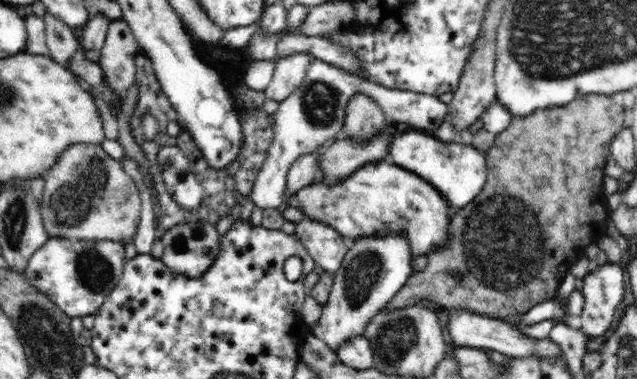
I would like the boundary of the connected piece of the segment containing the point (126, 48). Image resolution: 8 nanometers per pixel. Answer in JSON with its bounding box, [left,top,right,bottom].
[98,19,138,103]

